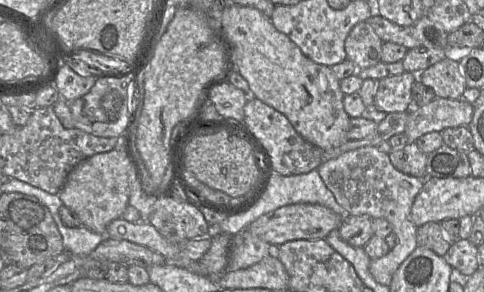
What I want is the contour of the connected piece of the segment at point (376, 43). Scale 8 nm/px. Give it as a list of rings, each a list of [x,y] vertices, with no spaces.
[[[368,21],[359,22],[345,39],[347,59],[352,61],[358,70],[374,66],[381,61],[382,43]]]

